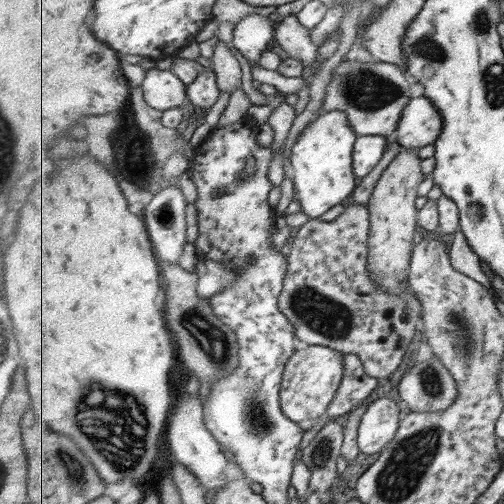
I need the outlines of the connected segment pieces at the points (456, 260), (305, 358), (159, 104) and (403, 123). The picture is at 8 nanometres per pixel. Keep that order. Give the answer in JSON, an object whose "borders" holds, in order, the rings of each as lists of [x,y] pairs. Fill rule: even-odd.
{"borders":[[[[460,226],[457,233],[453,234],[453,236],[453,241],[448,252],[454,268],[473,280],[481,281],[485,288],[491,287],[491,292],[493,292],[492,281],[483,274],[480,256],[467,243],[465,234],[461,231]]],[[[309,345],[306,349],[295,351],[284,369],[280,400],[282,411],[295,422],[313,420],[323,416],[329,404],[335,399],[346,374],[344,353],[328,346]]],[[[157,67],[145,72],[142,87],[145,102],[162,111],[183,106],[189,96],[188,85],[177,74]]],[[[424,94],[411,99],[399,119],[394,138],[406,149],[417,150],[435,144],[443,131],[443,116]]]]}

